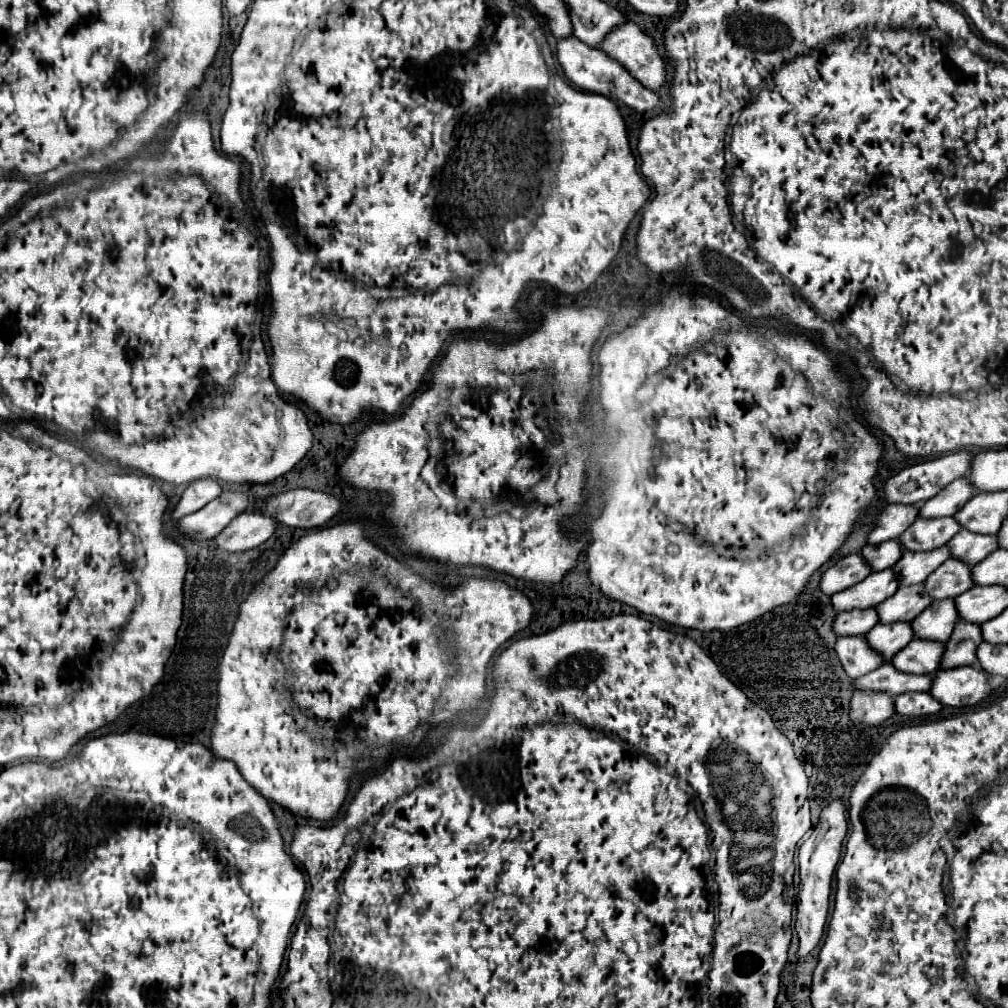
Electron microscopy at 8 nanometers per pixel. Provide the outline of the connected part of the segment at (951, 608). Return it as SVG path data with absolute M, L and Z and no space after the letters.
M955 599L933 601L921 615L913 619L913 631L919 639L947 641L959 623L959 611L955 607Z

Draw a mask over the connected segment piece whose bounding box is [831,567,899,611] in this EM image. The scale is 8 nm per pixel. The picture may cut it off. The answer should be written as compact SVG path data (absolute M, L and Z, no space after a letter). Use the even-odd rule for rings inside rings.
M889 567L885 571L871 573L861 583L857 583L841 593L831 595L831 601L837 611L867 609L867 607L877 607L887 597L891 597L897 589L899 589L897 573L893 567Z

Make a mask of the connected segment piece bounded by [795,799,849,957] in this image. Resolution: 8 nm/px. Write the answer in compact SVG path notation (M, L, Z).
M833 801L821 811L819 825L813 829L813 835L801 845L799 849L799 873L801 885L797 893L797 933L799 933L799 957L809 955L823 937L827 911L829 911L829 895L831 895L831 881L841 859L841 849L845 845L849 833L847 823L847 807L843 801Z

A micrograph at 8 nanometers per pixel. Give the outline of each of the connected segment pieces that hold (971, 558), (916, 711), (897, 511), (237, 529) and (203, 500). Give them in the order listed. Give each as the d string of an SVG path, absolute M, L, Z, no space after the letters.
M961 529L961 533L957 533L953 537L953 541L949 541L949 549L951 549L953 557L957 557L965 563L971 563L971 565L989 557L993 551L997 551L997 547L999 547L997 535L971 533L967 529Z
M919 691L919 693L903 693L895 697L895 711L899 715L909 715L909 717L919 717L919 715L935 715L939 713L943 705L935 701L933 695Z
M887 505L877 519L875 531L869 535L869 543L883 543L889 539L901 537L919 517L919 507L917 505Z
M249 511L237 515L233 523L215 537L215 541L227 551L247 551L265 543L277 531L277 527L281 527L281 523L275 517Z
M201 479L201 481L193 481L181 495L181 501L177 503L173 517L181 519L185 515L191 515L195 511L199 511L203 505L207 505L209 501L217 499L223 493L223 487L219 485L219 481L215 479Z

